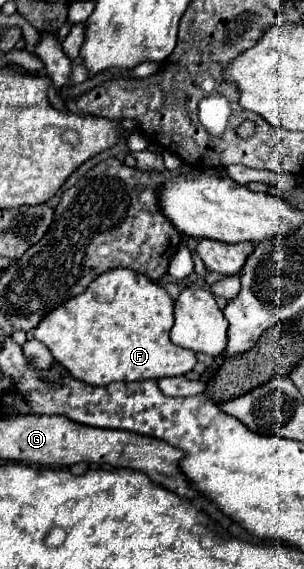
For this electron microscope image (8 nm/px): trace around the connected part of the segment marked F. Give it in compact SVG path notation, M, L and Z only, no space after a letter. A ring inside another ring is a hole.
M113 268L97 276L91 286L69 300L67 304L49 312L35 328L33 336L43 342L53 358L73 376L91 386L107 386L119 380L157 380L157 378L173 378L183 376L197 364L195 352L183 350L181 346L173 344L169 338L169 330L173 328L173 300L153 280L143 274L137 274L127 268Z

